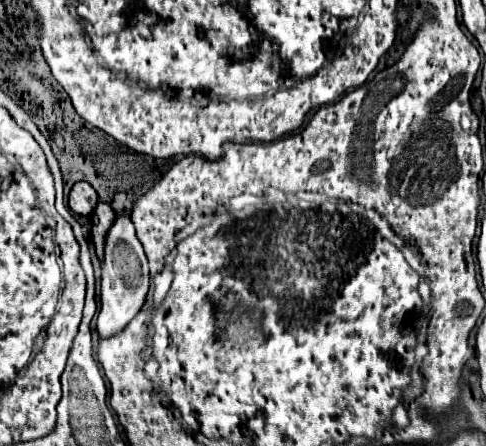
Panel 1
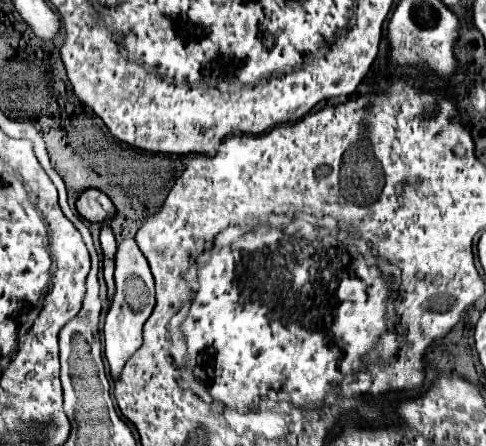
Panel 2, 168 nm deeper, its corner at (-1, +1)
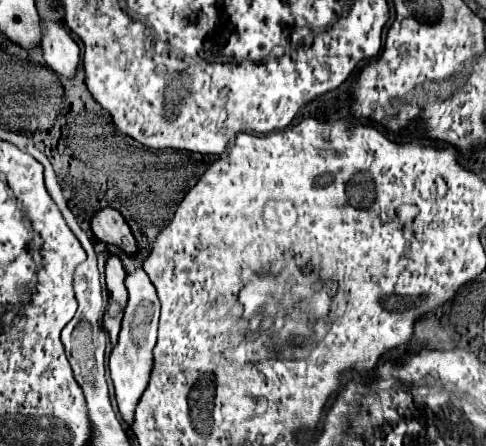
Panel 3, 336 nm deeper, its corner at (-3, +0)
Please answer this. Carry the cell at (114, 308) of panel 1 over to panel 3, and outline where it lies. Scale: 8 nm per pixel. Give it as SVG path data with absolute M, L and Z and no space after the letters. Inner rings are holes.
M136 269L134 273L130 273L126 277L126 287L130 293L130 301L122 319L122 331L118 337L118 345L112 349L110 355L110 377L114 383L114 391L116 391L116 403L118 403L118 411L122 415L122 419L132 425L134 421L134 409L144 393L144 389L148 387L150 381L150 373L154 367L154 355L152 349L156 345L156 337L158 337L158 315L160 315L160 301L156 297L156 289L150 283L148 275L144 273L144 269Z

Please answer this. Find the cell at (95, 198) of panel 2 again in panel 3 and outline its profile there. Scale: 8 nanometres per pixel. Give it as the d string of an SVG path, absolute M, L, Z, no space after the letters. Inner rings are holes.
M102 209L92 217L92 231L94 235L108 245L116 245L122 249L128 257L134 257L138 253L138 243L124 221L124 217L116 209Z

